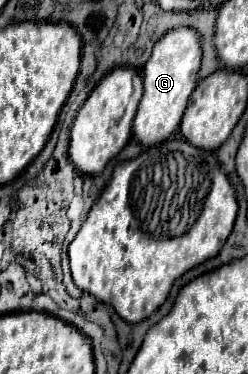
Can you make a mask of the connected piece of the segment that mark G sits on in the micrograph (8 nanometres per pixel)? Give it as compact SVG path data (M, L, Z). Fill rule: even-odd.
M180 26L168 30L152 50L150 60L144 66L144 96L134 118L134 136L142 146L154 146L164 142L180 126L180 118L186 110L190 94L198 82L202 58L202 38L194 28Z

